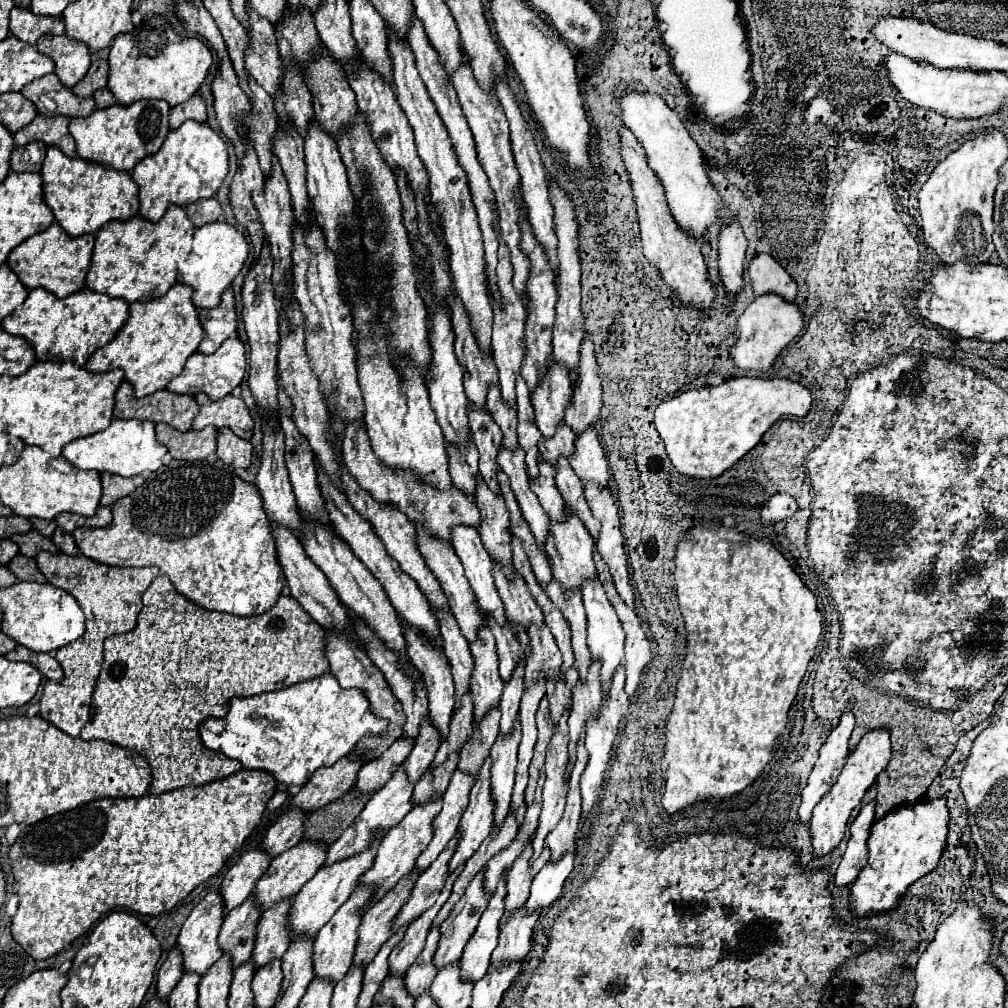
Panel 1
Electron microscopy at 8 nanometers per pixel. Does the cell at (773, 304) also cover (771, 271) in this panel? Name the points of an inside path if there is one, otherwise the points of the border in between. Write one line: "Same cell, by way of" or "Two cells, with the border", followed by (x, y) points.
Two cells, with the border (756, 296), (772, 294), (774, 292), (775, 294), (781, 295), (784, 299), (786, 299), (786, 301), (795, 302)

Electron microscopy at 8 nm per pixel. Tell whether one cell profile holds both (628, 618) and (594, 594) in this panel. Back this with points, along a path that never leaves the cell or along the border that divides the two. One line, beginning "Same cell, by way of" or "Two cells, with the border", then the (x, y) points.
Two cells, with the border (597, 578), (601, 581), (612, 607), (616, 610), (626, 636), (624, 662)

